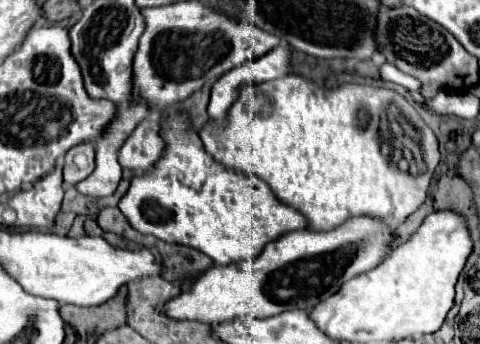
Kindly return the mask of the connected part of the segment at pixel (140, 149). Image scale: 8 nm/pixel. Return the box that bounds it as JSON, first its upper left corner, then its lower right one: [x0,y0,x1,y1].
[118,119,164,171]

